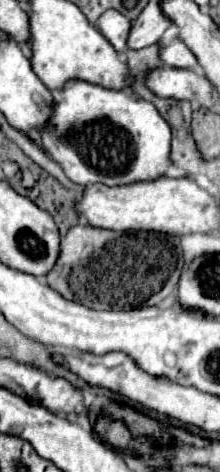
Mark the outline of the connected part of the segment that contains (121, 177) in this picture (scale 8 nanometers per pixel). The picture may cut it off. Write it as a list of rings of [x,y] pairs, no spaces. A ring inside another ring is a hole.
[[[71,80],[61,90],[63,100],[55,102],[53,118],[47,128],[39,134],[39,142],[45,146],[47,154],[61,164],[69,180],[81,186],[105,184],[105,186],[123,186],[133,182],[147,182],[165,176],[171,166],[169,148],[171,148],[171,128],[161,118],[157,108],[151,102],[137,100],[127,90],[107,90],[83,80]]]

